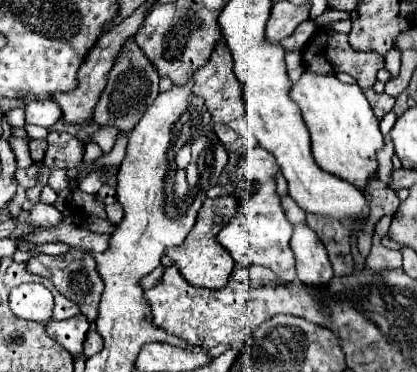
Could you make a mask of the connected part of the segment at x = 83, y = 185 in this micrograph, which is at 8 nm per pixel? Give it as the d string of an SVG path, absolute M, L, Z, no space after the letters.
M94 168L80 184L78 184L78 188L80 190L84 190L84 192L88 192L88 194L96 194L102 186L104 186L104 174L98 170L98 168Z

